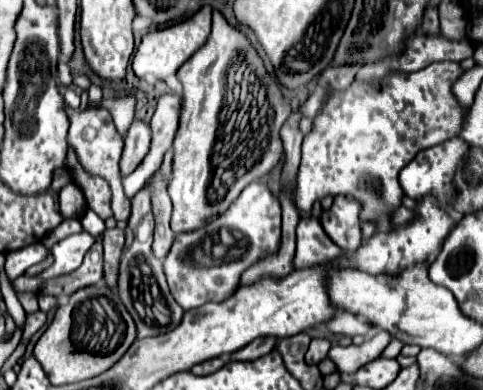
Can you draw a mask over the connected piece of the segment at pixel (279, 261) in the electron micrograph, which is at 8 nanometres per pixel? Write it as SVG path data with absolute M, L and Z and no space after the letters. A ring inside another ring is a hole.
M286 190L280 192L282 202L282 240L280 248L274 254L262 256L258 262L254 262L248 270L240 276L240 286L256 284L258 280L270 276L270 278L284 278L292 272L292 258L296 250L296 224L298 224L298 212L290 200L290 194Z

